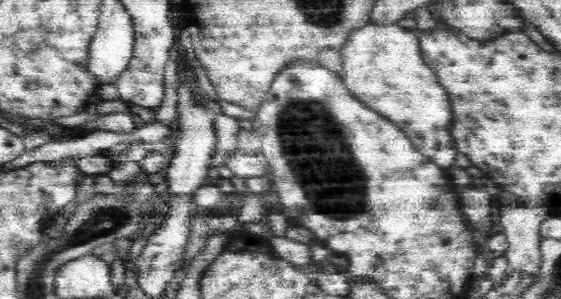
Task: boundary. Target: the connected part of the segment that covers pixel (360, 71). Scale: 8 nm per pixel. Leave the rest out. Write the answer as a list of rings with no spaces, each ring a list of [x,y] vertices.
[[[368,24],[360,31],[354,31],[348,42],[339,51],[342,58],[344,77],[342,78],[351,94],[363,102],[370,110],[395,124],[399,131],[404,132],[409,140],[422,154],[440,166],[452,166],[458,154],[450,133],[453,123],[453,105],[445,88],[437,81],[434,72],[423,63],[419,52],[417,32],[392,26],[377,26]]]

